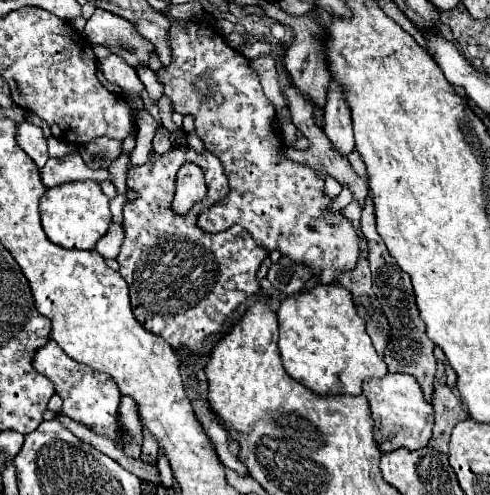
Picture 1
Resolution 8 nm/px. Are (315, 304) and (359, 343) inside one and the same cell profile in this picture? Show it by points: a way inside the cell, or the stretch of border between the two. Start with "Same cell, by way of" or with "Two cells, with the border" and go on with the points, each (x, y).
Same cell, by way of (339, 320)

